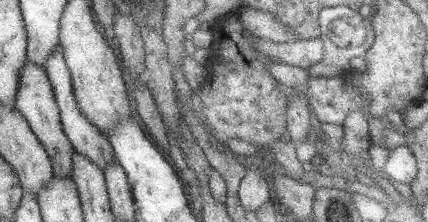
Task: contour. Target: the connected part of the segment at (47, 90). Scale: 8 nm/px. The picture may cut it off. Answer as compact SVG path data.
M27 59L27 66L21 72L21 82L19 85L19 94L17 94L18 110L27 118L31 129L37 134L37 137L43 142L45 150L48 151L54 167L56 177L73 177L73 154L75 149L73 142L65 133L62 117L60 114L60 105L57 103L55 88L49 80L47 67L37 66L31 60Z

